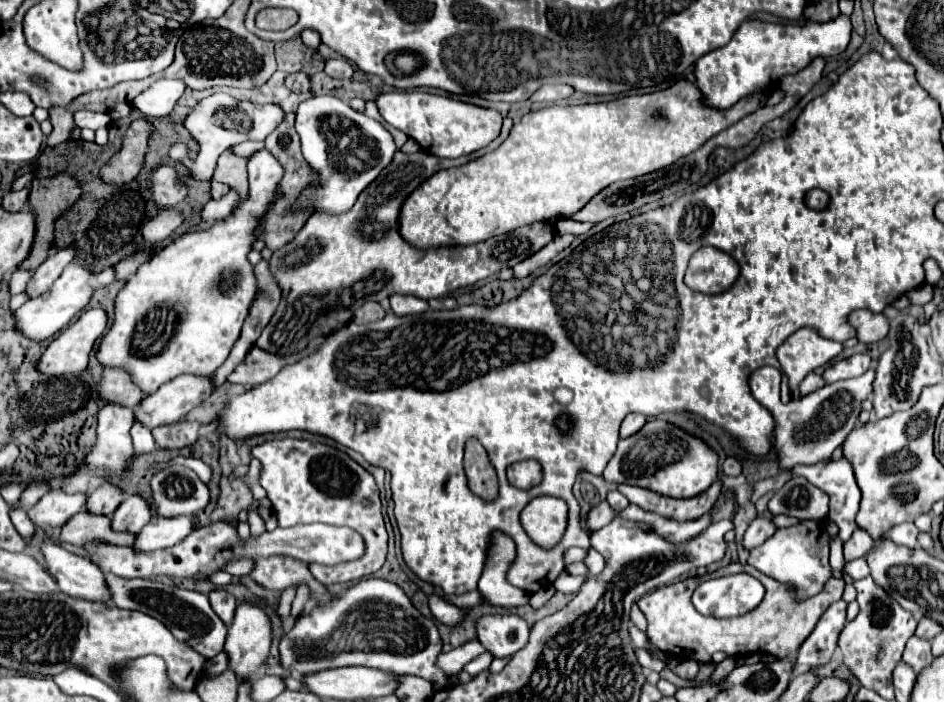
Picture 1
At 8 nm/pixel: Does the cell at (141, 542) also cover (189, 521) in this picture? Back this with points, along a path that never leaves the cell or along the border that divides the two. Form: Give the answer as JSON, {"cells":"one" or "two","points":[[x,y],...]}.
{"cells":"one","points":[[165,530]]}

